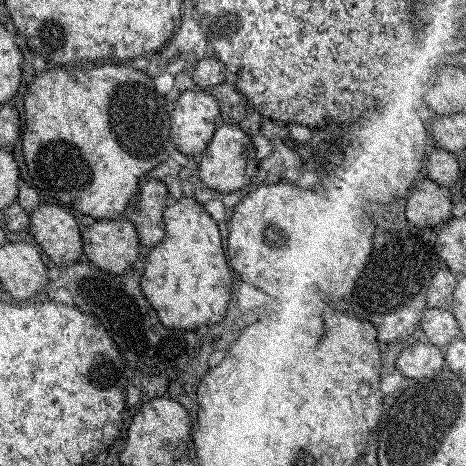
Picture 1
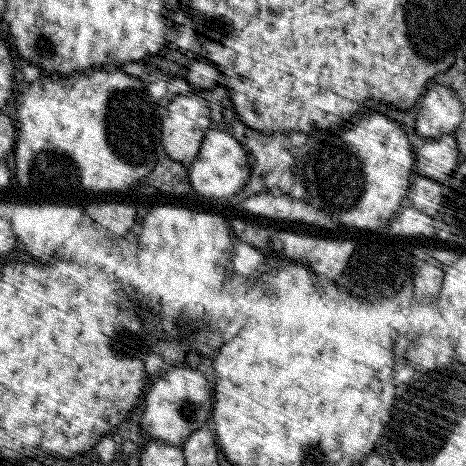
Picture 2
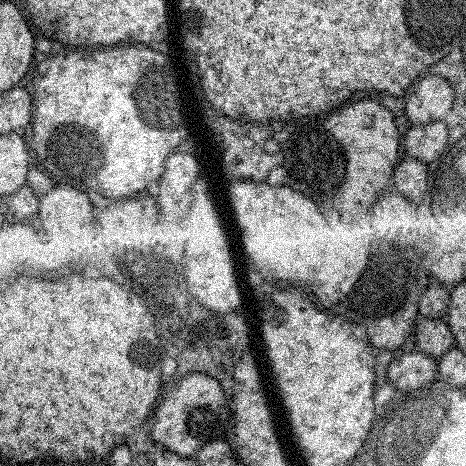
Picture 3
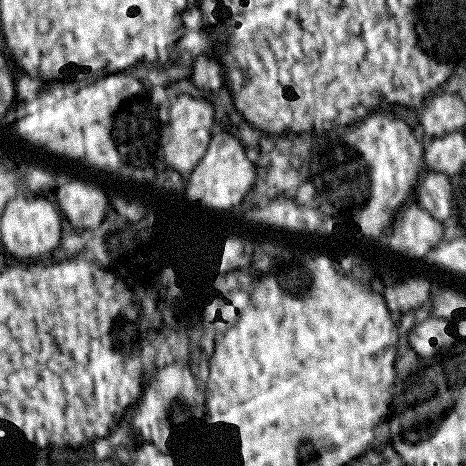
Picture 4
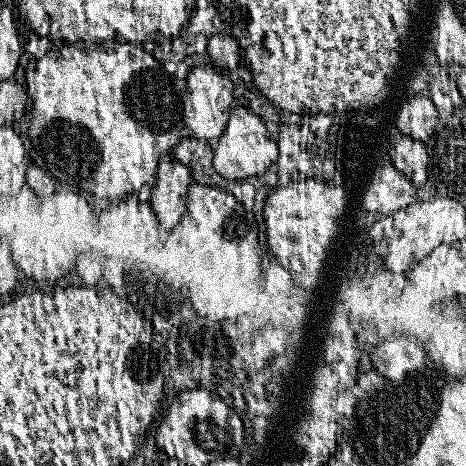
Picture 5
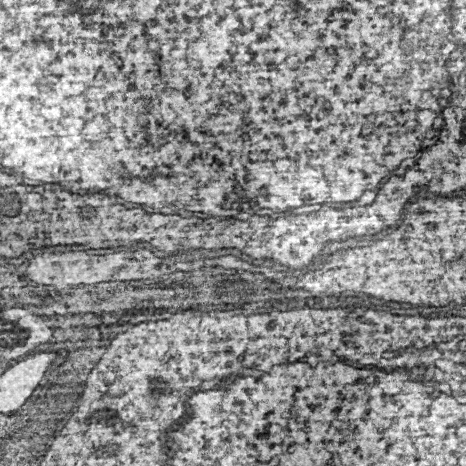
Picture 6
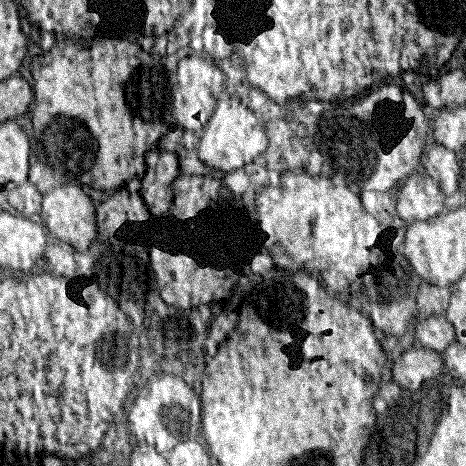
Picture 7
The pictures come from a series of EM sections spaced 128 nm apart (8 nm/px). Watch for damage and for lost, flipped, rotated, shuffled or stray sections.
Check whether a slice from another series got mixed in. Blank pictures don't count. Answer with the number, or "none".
6

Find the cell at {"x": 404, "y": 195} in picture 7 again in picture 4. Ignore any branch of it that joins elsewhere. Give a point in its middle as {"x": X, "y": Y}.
{"x": 414, "y": 235}

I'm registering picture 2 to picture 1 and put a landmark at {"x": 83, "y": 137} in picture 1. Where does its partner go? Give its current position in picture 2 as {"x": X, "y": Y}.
{"x": 74, "y": 149}

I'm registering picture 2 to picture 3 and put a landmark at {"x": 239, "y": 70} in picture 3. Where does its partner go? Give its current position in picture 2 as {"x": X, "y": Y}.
{"x": 264, "y": 79}

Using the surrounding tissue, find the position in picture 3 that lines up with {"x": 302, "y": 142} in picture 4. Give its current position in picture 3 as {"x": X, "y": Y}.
{"x": 273, "y": 127}

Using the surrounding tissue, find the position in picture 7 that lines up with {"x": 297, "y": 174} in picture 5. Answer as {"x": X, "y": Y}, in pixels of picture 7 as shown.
{"x": 286, "y": 168}

